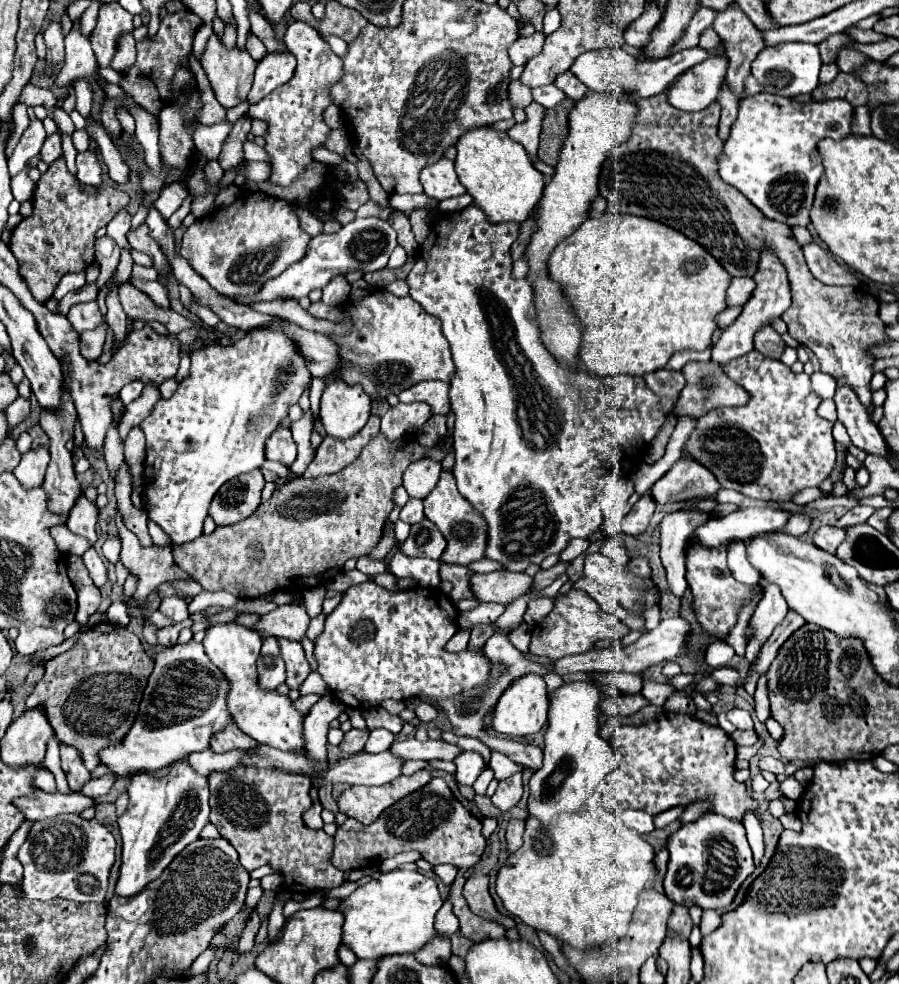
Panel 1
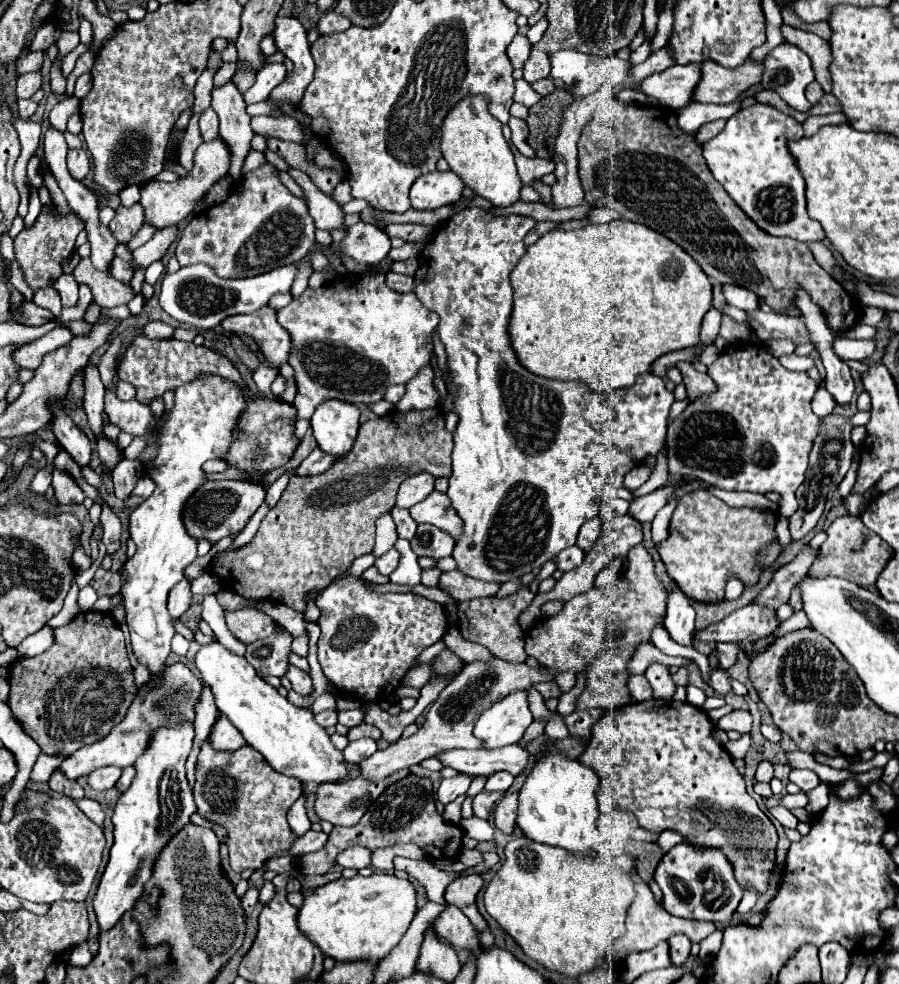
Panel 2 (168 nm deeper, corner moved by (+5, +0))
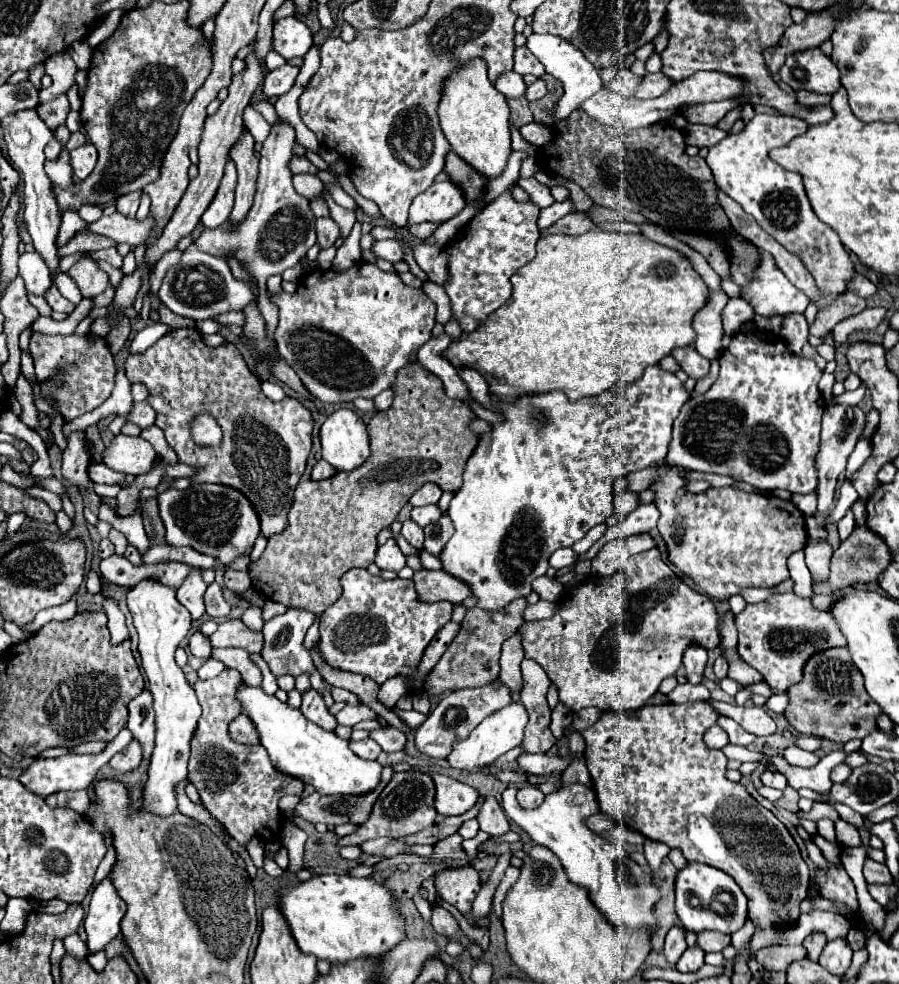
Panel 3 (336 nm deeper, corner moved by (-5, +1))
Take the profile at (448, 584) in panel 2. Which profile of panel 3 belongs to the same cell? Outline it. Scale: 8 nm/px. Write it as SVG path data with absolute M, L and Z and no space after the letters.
M415 571L413 583L417 587L417 597L423 603L435 603L445 599L457 605L471 597L469 587L463 581L457 581L453 575L447 575L445 571Z

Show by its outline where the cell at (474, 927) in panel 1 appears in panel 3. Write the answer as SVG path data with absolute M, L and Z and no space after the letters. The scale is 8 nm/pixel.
M433 907L431 909L431 925L443 937L453 937L459 931L459 925L453 919L453 915L449 911L445 911L443 907Z

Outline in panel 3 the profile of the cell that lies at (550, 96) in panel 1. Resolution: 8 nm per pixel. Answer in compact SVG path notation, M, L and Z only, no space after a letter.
M507 71L505 75L499 75L495 87L497 87L507 99L523 97L523 95L525 95L525 89L527 89L525 83L523 83L523 77L517 75L515 71Z

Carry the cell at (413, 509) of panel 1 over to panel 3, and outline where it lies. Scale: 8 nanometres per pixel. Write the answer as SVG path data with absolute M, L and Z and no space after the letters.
M407 519L407 521L403 523L401 535L409 541L411 547L415 547L415 549L419 549L419 551L423 549L423 529L421 529L417 523L413 523L411 519Z

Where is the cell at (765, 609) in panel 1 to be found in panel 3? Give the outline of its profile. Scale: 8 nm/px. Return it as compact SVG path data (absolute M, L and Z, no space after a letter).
M829 405L825 409L823 421L821 421L821 451L817 453L817 469L819 469L819 511L829 511L829 507L833 505L833 491L837 485L839 475L845 471L847 459L851 455L851 451L855 449L855 443L861 435L865 427L865 413L855 405Z

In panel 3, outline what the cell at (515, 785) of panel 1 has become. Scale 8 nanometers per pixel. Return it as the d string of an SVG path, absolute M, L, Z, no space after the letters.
M493 797L485 799L485 803L479 809L477 821L479 821L479 829L489 833L491 837L499 837L509 831L509 821L507 821L501 805Z

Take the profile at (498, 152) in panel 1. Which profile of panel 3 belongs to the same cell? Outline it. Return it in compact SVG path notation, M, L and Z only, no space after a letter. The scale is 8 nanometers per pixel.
M481 57L461 63L457 71L447 75L443 81L437 115L451 149L461 159L465 159L471 167L477 167L477 171L489 179L495 179L503 173L511 153L509 105L507 99L487 79L487 65Z

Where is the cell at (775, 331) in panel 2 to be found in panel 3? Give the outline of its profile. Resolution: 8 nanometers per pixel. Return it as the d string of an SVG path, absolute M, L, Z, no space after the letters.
M735 297L735 299L729 299L729 303L723 307L721 319L723 319L725 333L735 335L741 329L743 321L753 319L753 309L747 301L743 301L741 297Z

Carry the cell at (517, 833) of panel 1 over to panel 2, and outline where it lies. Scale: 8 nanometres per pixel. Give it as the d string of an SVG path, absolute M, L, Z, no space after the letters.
M505 794L495 808L495 826L503 834L513 834L517 818L517 794Z

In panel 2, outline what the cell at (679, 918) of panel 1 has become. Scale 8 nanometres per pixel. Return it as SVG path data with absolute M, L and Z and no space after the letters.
M675 934L675 936L671 936L671 940L667 940L667 942L669 942L669 952L671 952L671 962L673 962L675 966L683 964L685 958L689 956L691 940L687 940L687 936L683 936L683 934Z

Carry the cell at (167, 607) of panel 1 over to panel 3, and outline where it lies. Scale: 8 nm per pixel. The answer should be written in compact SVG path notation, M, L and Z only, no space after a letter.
M193 569L183 585L177 589L177 599L179 603L191 613L193 619L201 619L205 615L205 603L203 603L203 593L207 589L207 583L201 577L199 569Z

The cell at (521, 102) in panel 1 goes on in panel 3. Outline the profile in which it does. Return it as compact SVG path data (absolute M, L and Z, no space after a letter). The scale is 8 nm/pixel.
M531 122L520 129L522 136L536 146L543 146L553 139L553 132L550 128Z

